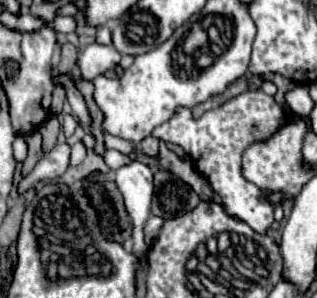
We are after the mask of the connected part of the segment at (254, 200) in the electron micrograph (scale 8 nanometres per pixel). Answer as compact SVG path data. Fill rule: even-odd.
M248 90L230 98L222 106L204 112L200 118L194 118L188 108L176 108L172 118L160 124L152 134L170 140L184 148L186 154L194 160L198 172L210 182L212 190L222 196L222 204L230 216L238 216L256 232L264 234L274 222L274 206L282 202L282 192L272 192L258 188L242 176L242 154L254 142L266 142L282 126L294 118L292 110L286 104L278 104L272 96L262 90Z

